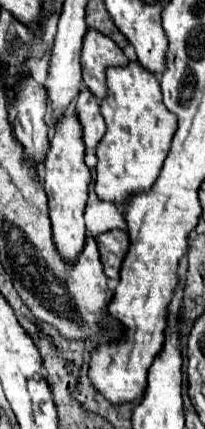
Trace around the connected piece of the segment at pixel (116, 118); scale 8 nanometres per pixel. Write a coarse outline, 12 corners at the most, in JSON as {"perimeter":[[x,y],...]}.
{"perimeter":[[137,61],[107,69],[93,189],[125,205],[157,181],[177,117]]}

